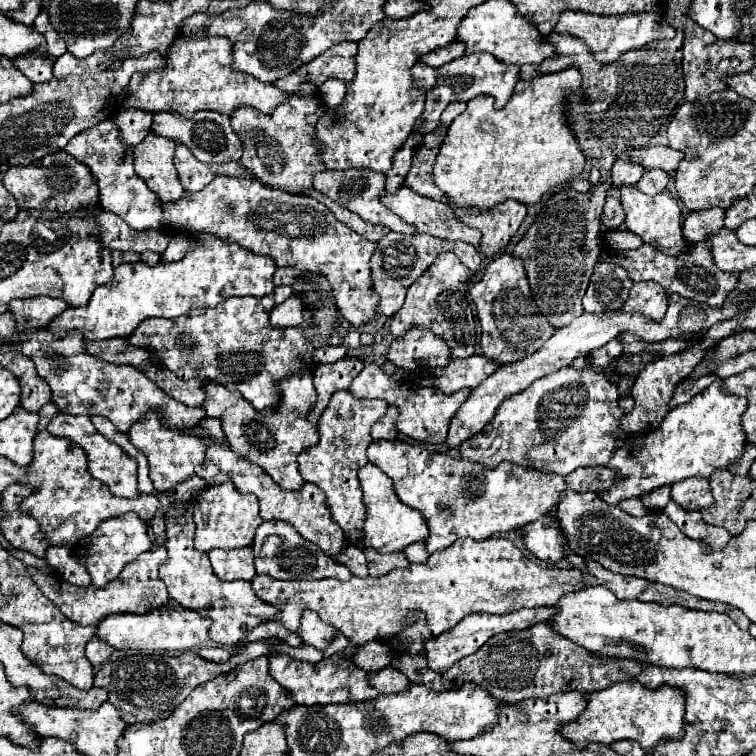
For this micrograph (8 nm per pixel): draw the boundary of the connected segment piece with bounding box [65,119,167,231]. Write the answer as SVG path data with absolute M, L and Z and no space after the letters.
M105 119L99 125L83 131L83 133L77 133L73 137L73 141L67 143L65 151L71 153L75 159L83 161L91 169L91 173L99 185L101 207L105 211L119 215L123 221L127 221L127 225L131 225L133 229L139 229L139 231L167 227L167 225L163 225L163 203L145 185L145 181L137 177L137 173L133 169L133 149L123 145L117 139L117 127L113 121Z

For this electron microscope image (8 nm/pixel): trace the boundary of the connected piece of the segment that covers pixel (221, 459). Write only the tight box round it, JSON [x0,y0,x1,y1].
[197,443,347,559]

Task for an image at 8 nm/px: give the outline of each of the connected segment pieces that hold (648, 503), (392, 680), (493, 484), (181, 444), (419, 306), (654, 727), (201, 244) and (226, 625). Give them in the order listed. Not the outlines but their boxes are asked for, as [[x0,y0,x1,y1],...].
[[641,485,671,511],[367,665,409,693],[367,439,619,553],[129,411,227,491],[391,253,477,359],[563,681,685,753],[51,233,277,341],[159,503,275,645]]

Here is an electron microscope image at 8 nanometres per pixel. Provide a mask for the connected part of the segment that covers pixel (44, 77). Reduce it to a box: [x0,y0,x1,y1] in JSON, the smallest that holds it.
[13,55,53,83]

